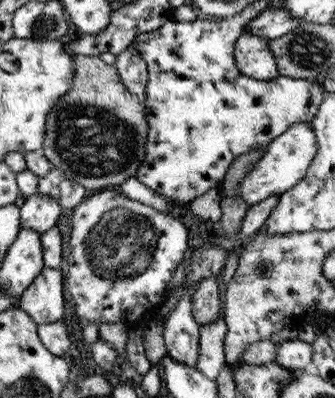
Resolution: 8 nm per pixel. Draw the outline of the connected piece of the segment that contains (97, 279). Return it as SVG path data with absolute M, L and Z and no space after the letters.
M101 190L83 199L74 209L71 217L71 242L69 242L69 260L67 260L67 290L71 294L76 307L76 320L78 326L85 326L87 323L119 322L123 321L126 328L138 328L138 324L146 329L146 323L153 320L158 314L159 308L167 300L167 284L171 281L177 265L184 260L185 251L189 248L189 232L187 228L173 215L161 213L137 200L123 198L123 194L117 191Z

